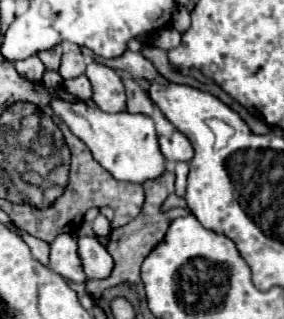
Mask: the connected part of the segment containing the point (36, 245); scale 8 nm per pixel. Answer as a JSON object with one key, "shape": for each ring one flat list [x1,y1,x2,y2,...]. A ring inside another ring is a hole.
{"shape":[[21,232,21,236,23,236,25,244,31,248,31,254,33,254,33,256,43,264,43,266,48,266,49,244,41,242,41,240,37,240,37,238,33,238,33,236,29,236,29,234,25,234,25,232]]}

